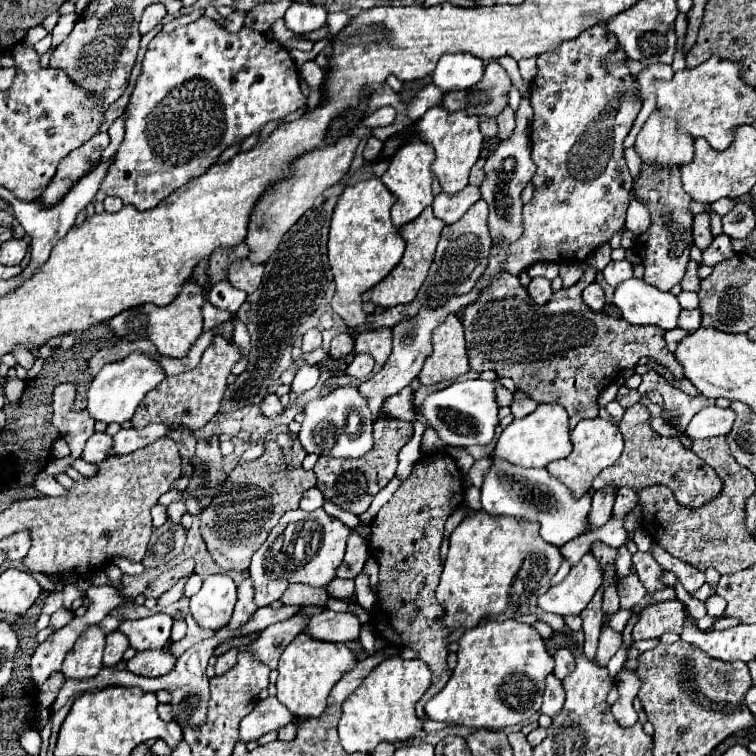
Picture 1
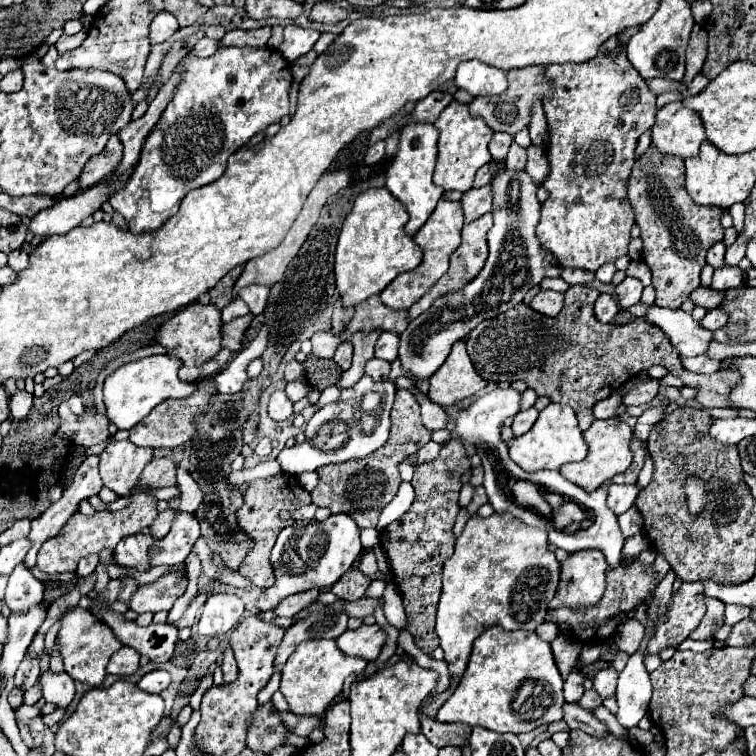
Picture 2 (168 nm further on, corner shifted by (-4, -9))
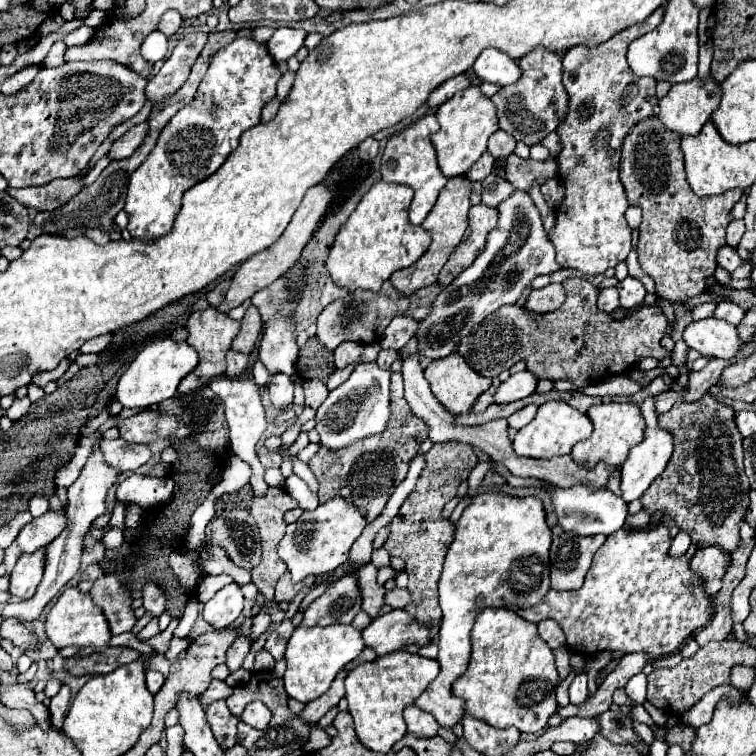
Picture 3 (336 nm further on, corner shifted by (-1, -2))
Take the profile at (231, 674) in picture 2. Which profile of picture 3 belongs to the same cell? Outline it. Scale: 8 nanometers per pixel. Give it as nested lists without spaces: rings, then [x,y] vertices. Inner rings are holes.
[[[238,637],[238,639],[228,647],[228,651],[226,651],[226,665],[228,665],[228,669],[230,669],[230,671],[240,669],[244,657],[248,655],[248,651],[250,651],[250,641]]]

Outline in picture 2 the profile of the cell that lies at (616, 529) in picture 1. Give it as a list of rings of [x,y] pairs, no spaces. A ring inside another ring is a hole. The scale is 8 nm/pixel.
[[[635,506],[629,508],[627,512],[623,512],[623,514],[619,516],[619,524],[621,524],[621,530],[623,530],[623,536],[625,536],[625,538],[641,532],[641,528],[643,528],[643,526],[641,526],[641,512],[639,512]]]

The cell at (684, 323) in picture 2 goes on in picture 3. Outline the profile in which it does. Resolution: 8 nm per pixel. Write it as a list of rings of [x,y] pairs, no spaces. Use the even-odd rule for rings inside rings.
[[[714,317],[702,319],[702,321],[692,321],[684,329],[682,337],[690,349],[698,351],[704,357],[730,359],[742,345],[734,325],[730,325],[726,321],[718,321]]]

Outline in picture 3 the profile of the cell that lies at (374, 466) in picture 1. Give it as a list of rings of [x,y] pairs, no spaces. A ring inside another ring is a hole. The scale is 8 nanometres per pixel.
[[[392,373],[392,383],[390,383],[390,423],[380,435],[372,435],[368,439],[356,441],[340,451],[330,453],[328,449],[320,449],[312,459],[310,459],[310,469],[316,475],[320,483],[318,499],[320,503],[326,503],[334,497],[344,497],[346,501],[354,503],[364,515],[368,523],[372,523],[382,509],[386,507],[390,495],[394,489],[404,481],[408,473],[408,463],[414,455],[418,455],[420,443],[428,437],[428,427],[426,421],[420,421],[408,407],[402,391],[402,375]]]

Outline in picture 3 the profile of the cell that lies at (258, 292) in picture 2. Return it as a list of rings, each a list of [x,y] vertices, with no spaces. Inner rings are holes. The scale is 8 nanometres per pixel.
[[[284,279],[274,281],[272,285],[260,289],[258,293],[252,295],[252,305],[258,307],[258,311],[262,313],[262,321],[264,321],[264,337],[260,341],[258,347],[258,359],[266,365],[266,369],[270,373],[294,373],[294,363],[298,359],[298,347],[296,347],[296,335],[292,333],[294,321],[292,321],[292,313],[294,309],[290,307],[290,299],[288,299],[288,291],[284,285]]]

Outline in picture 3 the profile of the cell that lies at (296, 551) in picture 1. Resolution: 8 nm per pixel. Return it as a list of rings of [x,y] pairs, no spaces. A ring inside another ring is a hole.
[[[342,497],[330,499],[318,505],[314,511],[304,511],[296,523],[290,523],[286,527],[286,535],[278,543],[278,555],[288,565],[294,583],[300,583],[308,575],[334,573],[336,567],[348,561],[348,551],[352,543],[362,535],[364,527],[366,521],[362,519],[362,513],[354,505],[346,503]],[[302,535],[306,537],[304,545],[300,545]]]

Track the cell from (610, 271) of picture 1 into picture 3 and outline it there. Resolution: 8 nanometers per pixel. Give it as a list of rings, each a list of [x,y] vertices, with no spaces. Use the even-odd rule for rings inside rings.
[[[626,277],[624,281],[618,283],[618,293],[620,293],[620,305],[624,309],[632,309],[632,307],[642,305],[646,289],[644,289],[644,285],[638,279]]]

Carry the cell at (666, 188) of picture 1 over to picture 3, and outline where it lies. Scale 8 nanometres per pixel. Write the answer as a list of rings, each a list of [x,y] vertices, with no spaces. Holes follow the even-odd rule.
[[[656,117],[638,123],[630,135],[622,143],[622,159],[620,159],[620,181],[626,189],[626,197],[630,205],[638,205],[642,209],[642,223],[640,223],[640,241],[638,241],[638,255],[640,267],[654,279],[656,283],[656,297],[666,299],[670,303],[686,301],[694,295],[706,291],[706,277],[716,269],[716,251],[726,243],[724,231],[726,225],[732,221],[730,209],[734,203],[740,201],[742,191],[734,189],[716,197],[696,197],[686,181],[684,173],[684,159],[680,151],[680,137],[668,131]]]

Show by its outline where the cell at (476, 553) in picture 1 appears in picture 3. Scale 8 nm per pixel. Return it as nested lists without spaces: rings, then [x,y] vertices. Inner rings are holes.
[[[482,493],[472,499],[472,503],[464,509],[462,517],[456,523],[454,541],[446,553],[444,569],[438,581],[438,603],[442,609],[442,623],[440,623],[440,637],[438,637],[438,663],[440,675],[420,693],[414,701],[416,707],[432,713],[442,727],[452,729],[464,717],[462,699],[452,697],[450,689],[452,683],[466,671],[470,661],[470,629],[474,625],[474,617],[484,607],[494,609],[522,609],[534,607],[546,591],[550,591],[550,543],[552,533],[546,525],[544,505],[536,497],[512,497],[506,493]]]

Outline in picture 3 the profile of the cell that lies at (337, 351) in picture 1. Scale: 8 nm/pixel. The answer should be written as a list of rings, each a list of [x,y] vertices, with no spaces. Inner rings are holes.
[[[344,341],[344,343],[340,343],[340,345],[334,349],[334,361],[336,361],[336,367],[342,369],[342,367],[346,367],[348,363],[356,361],[360,355],[362,355],[362,345],[360,345],[360,343]]]

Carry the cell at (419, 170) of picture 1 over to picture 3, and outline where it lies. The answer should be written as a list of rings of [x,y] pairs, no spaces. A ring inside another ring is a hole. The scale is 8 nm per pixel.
[[[426,115],[420,117],[414,125],[410,125],[408,129],[392,135],[388,139],[388,145],[384,149],[382,155],[382,165],[380,165],[380,173],[382,173],[382,181],[388,183],[400,183],[400,185],[408,185],[414,189],[414,199],[408,211],[410,223],[412,225],[420,225],[424,221],[424,217],[430,213],[430,209],[436,203],[436,197],[440,193],[440,189],[446,185],[446,177],[438,171],[438,163],[436,163],[436,151],[432,147],[430,141],[430,133],[438,131],[440,125],[436,121],[434,115]]]

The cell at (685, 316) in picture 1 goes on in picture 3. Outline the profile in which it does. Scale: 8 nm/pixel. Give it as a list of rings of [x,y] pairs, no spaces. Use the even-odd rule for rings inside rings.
[[[720,301],[716,311],[714,311],[714,317],[716,319],[724,319],[728,321],[730,325],[738,325],[740,319],[744,317],[744,311],[736,305],[736,303],[730,303],[730,301]]]

